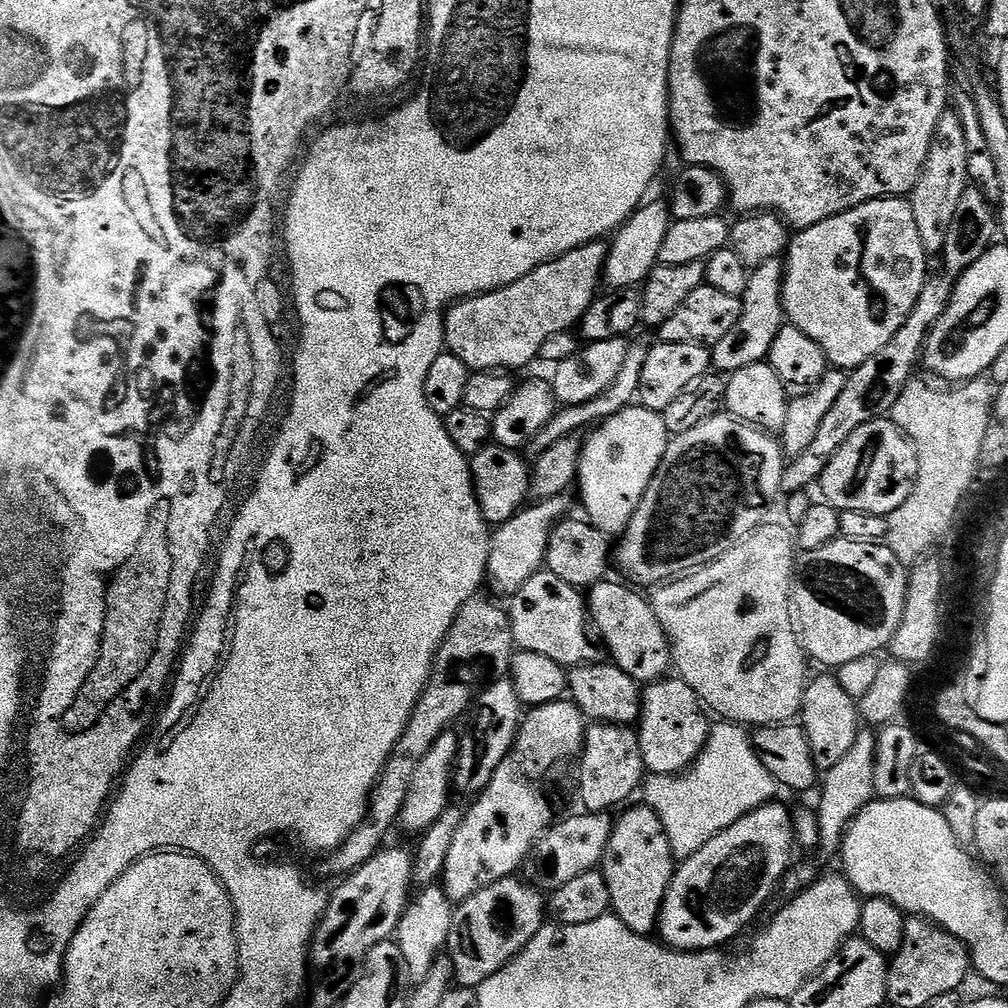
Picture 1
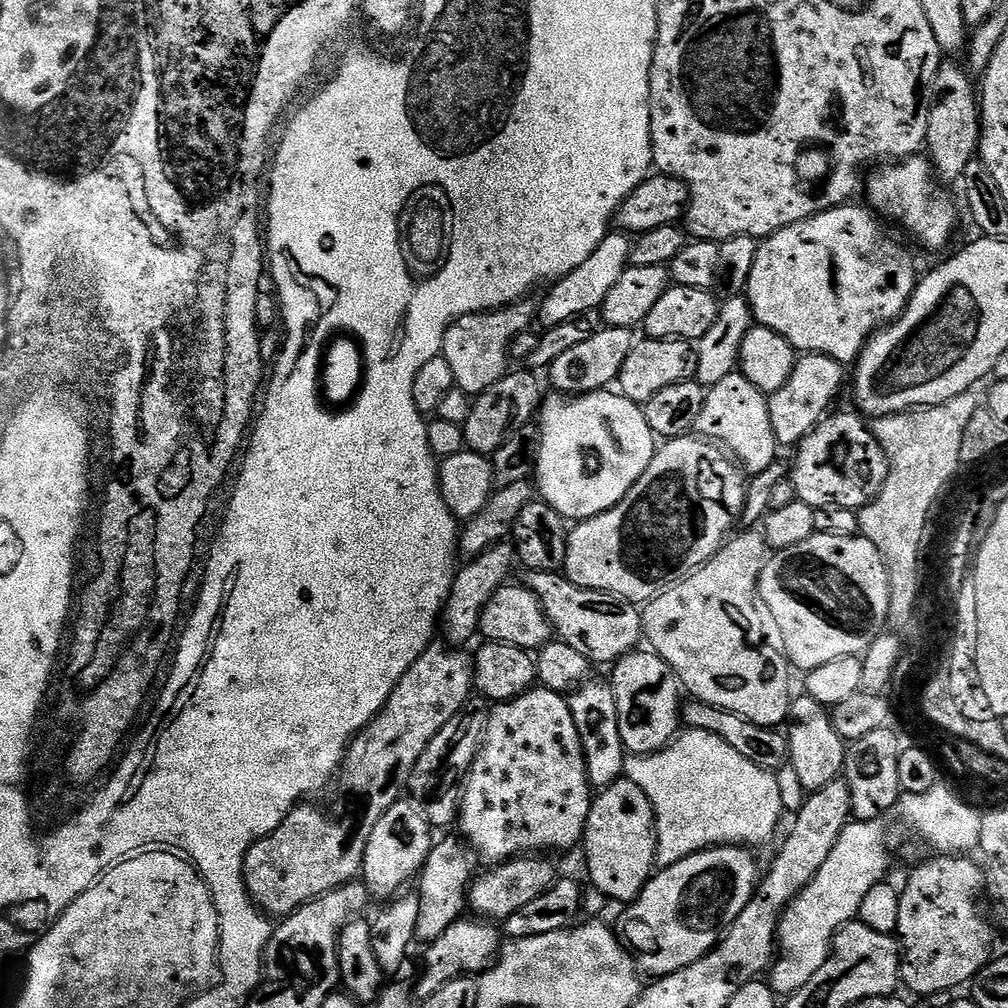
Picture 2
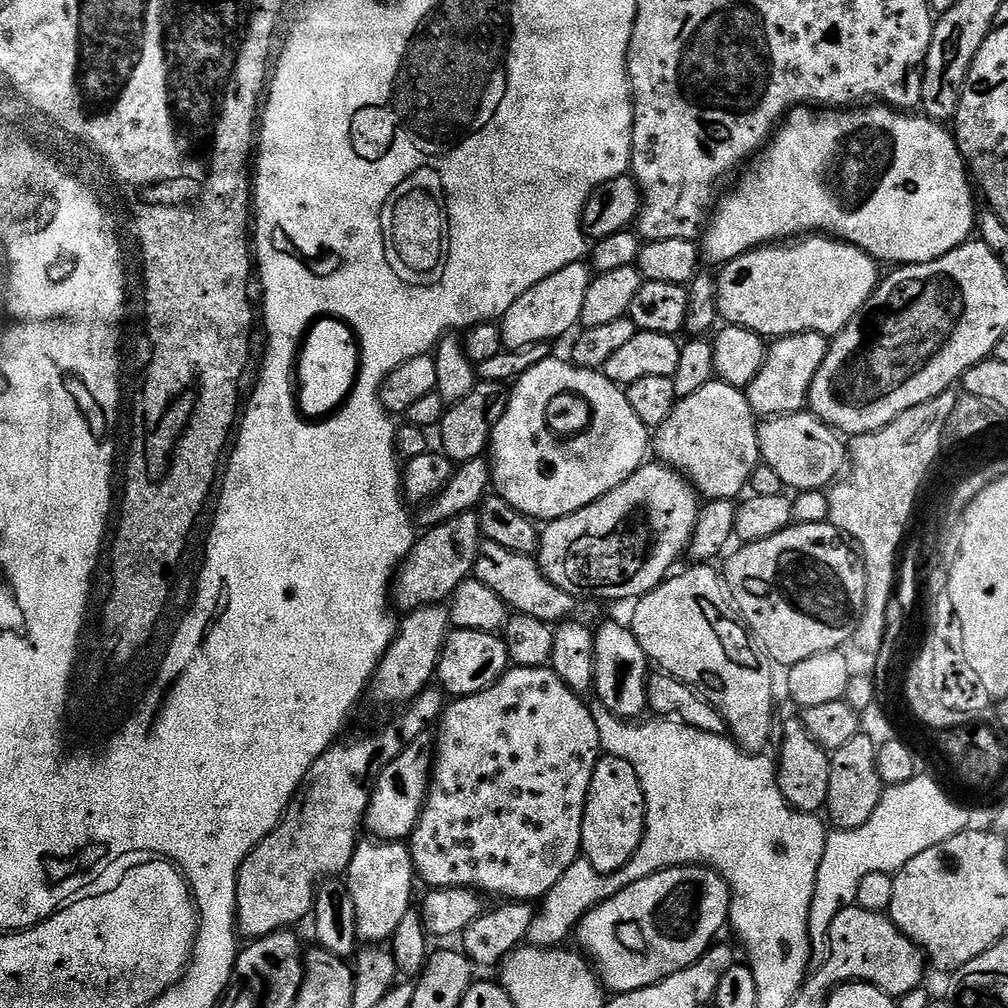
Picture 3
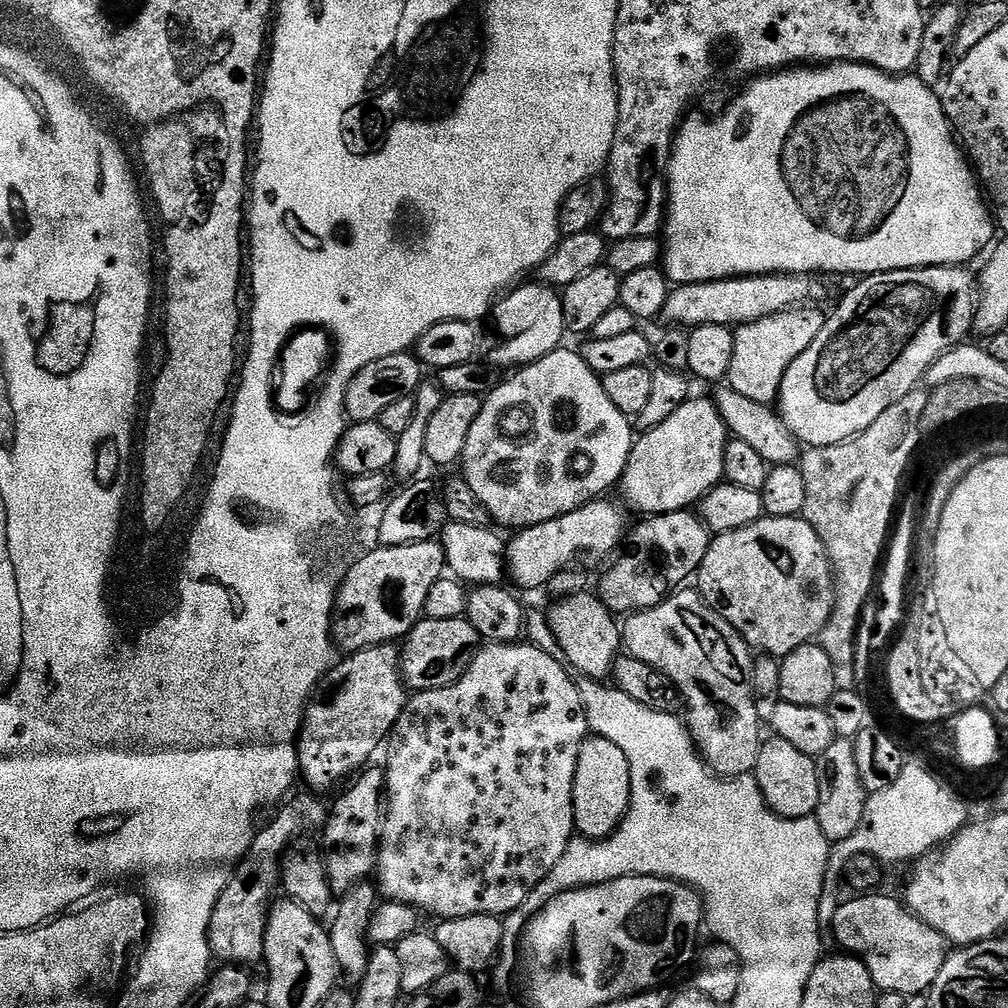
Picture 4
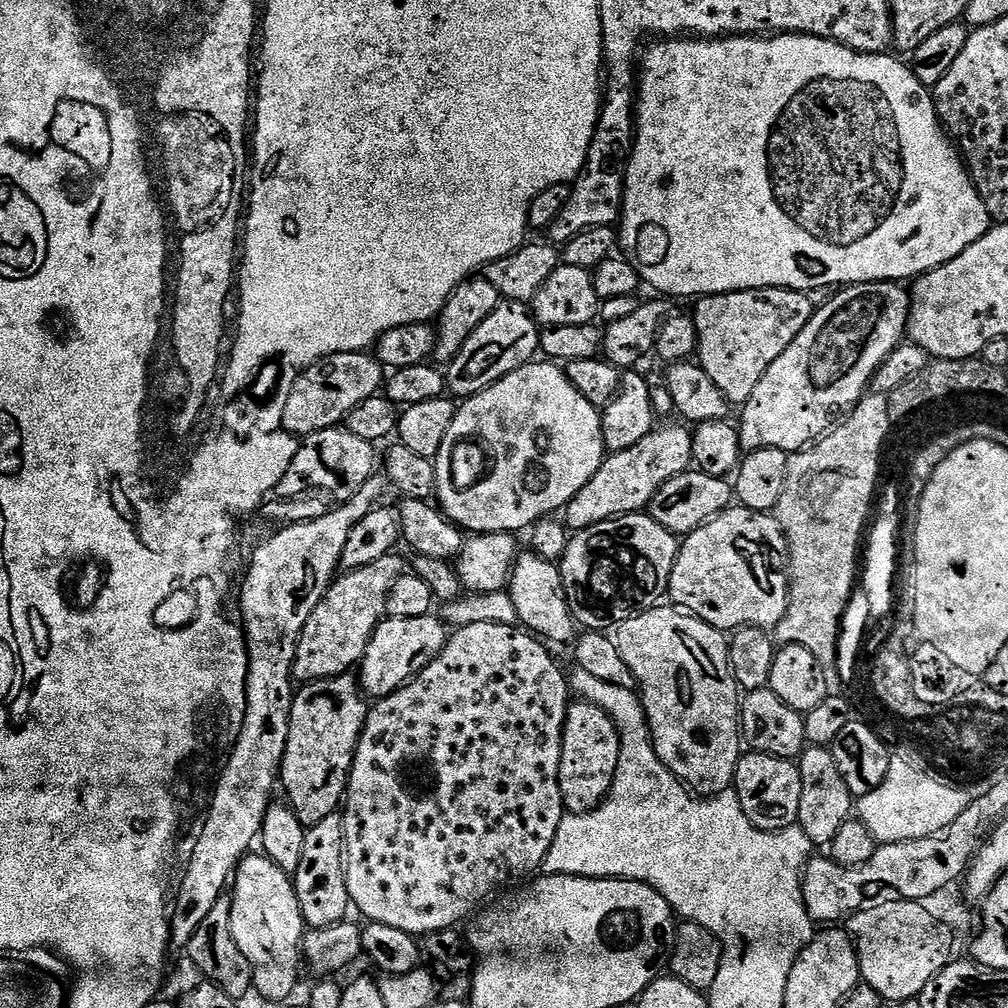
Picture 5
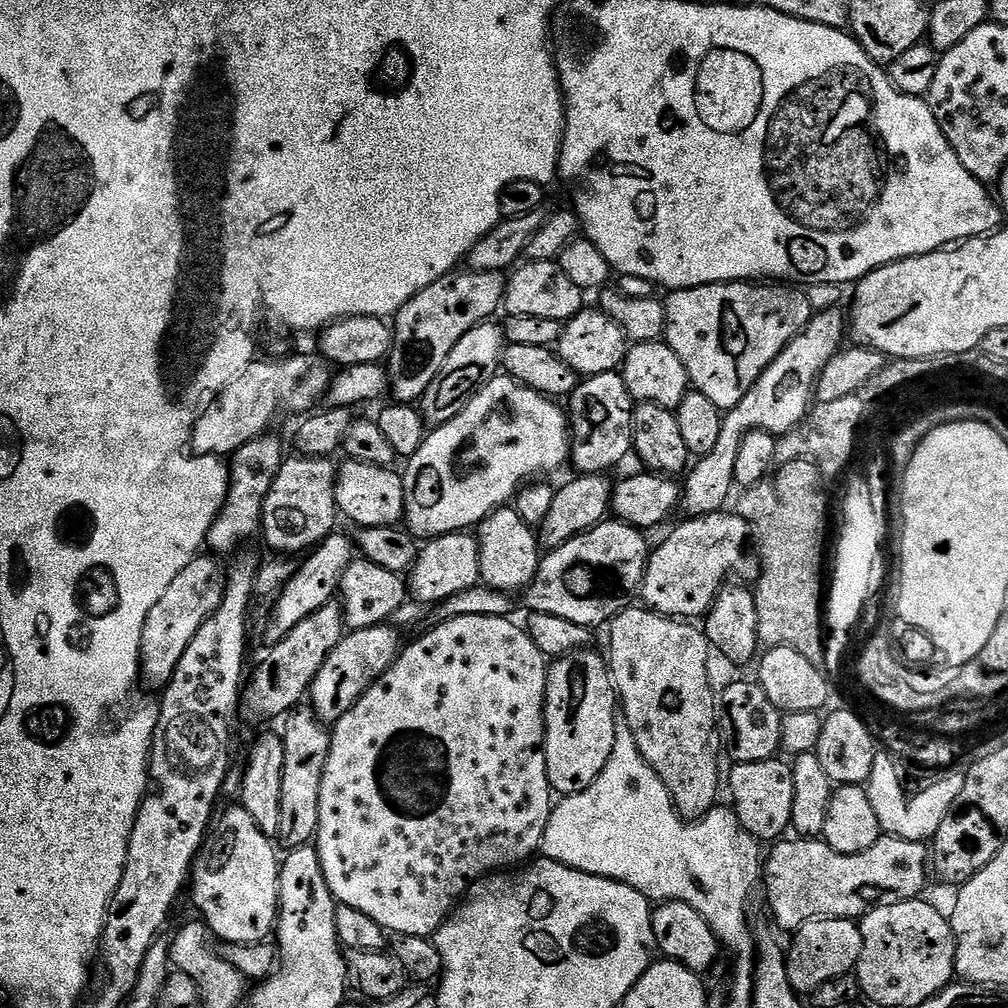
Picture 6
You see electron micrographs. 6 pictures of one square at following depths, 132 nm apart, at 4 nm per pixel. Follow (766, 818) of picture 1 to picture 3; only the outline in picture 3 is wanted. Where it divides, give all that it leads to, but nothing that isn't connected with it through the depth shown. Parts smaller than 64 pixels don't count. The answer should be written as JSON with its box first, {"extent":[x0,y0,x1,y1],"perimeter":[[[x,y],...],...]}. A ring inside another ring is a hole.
{"extent":[574,866,732,993],"perimeter":[[[681,866],[663,868],[651,876],[644,876],[626,886],[606,902],[602,902],[582,919],[574,933],[580,939],[589,961],[598,969],[601,984],[609,993],[633,992],[646,986],[660,984],[670,974],[678,974],[699,960],[713,947],[716,935],[729,923],[728,911],[732,905],[732,892],[719,872],[707,866]]]}

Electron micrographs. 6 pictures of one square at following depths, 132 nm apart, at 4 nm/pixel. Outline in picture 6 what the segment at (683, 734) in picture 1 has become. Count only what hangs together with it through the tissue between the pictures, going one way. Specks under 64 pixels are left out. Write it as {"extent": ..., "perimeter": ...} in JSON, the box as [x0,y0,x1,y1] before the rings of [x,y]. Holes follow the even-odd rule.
{"extent":[474,507,542,594],"perimeter":[[[515,507],[497,508],[475,529],[474,537],[480,549],[480,578],[487,587],[509,594],[525,589],[540,569],[542,544],[533,525],[518,518]]]}

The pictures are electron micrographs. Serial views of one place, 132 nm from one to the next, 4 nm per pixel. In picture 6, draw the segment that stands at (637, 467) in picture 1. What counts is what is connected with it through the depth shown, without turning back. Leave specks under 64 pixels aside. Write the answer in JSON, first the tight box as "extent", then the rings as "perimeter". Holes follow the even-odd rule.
{"extent":[402,374,570,542],"perimeter":[[[497,374],[481,385],[473,393],[469,403],[456,417],[450,418],[448,422],[440,427],[433,427],[425,435],[422,446],[418,446],[416,453],[407,457],[406,464],[408,464],[408,469],[403,469],[402,472],[404,477],[404,515],[406,517],[407,531],[421,541],[427,542],[437,536],[445,536],[451,532],[475,529],[497,508],[505,507],[515,497],[516,493],[520,491],[525,482],[539,477],[536,476],[539,472],[552,472],[555,468],[562,467],[563,464],[567,465],[570,460],[570,425],[565,409],[561,405],[559,408],[556,404],[559,403],[555,399],[543,396],[541,392],[530,390],[525,384],[518,383],[517,380],[513,380],[507,374]]]}

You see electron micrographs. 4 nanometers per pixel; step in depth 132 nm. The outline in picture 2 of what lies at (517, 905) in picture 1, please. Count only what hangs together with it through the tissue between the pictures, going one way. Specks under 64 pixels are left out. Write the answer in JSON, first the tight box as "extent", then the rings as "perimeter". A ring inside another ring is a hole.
{"extent":[414,918,502,1002],"perimeter":[[[461,918],[455,920],[438,939],[427,945],[428,953],[424,956],[424,973],[420,981],[415,981],[414,996],[423,1002],[442,988],[446,982],[460,977],[468,978],[473,974],[480,974],[495,961],[497,953],[502,947],[502,932],[495,923],[483,918]]]}

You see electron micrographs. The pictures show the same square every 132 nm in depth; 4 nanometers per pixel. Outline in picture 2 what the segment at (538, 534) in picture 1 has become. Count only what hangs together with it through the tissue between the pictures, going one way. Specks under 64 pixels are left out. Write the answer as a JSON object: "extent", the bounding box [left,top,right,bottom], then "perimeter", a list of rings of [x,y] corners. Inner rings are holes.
{"extent":[442,542,514,646],"perimeter":[[[501,542],[493,544],[492,547],[485,550],[480,556],[471,557],[468,564],[459,569],[456,575],[452,577],[452,592],[448,595],[442,609],[442,632],[446,637],[447,643],[452,646],[464,646],[468,639],[477,635],[480,627],[480,614],[486,602],[498,591],[503,588],[509,579],[508,571],[514,564],[514,548],[511,543]]]}

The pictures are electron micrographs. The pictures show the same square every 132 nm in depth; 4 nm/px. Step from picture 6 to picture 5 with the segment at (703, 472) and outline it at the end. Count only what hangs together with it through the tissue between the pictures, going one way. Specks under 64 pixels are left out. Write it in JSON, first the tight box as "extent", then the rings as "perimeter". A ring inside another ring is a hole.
{"extent":[739,283,910,454],"perimeter":[[[899,283],[850,284],[841,287],[834,299],[813,311],[810,322],[802,326],[802,334],[798,334],[798,338],[794,338],[794,342],[790,342],[790,346],[786,346],[786,350],[782,350],[782,354],[770,362],[766,374],[762,374],[758,386],[754,386],[754,394],[739,409],[741,449],[749,453],[759,448],[777,448],[791,454],[821,439],[833,423],[832,411],[835,408],[851,410],[864,399],[876,371],[905,339],[909,315],[910,292]]]}

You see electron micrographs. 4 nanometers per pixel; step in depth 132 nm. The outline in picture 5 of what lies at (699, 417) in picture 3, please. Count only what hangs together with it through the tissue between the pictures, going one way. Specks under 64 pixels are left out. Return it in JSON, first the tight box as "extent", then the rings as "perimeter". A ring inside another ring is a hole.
{"extent":[562,424,693,533],"perimeter":[[[672,424],[669,428],[657,427],[642,442],[630,446],[630,450],[613,452],[604,465],[574,494],[574,498],[563,509],[562,516],[573,533],[586,530],[603,520],[626,516],[629,512],[644,512],[660,487],[670,478],[689,471],[693,467],[692,432]]]}

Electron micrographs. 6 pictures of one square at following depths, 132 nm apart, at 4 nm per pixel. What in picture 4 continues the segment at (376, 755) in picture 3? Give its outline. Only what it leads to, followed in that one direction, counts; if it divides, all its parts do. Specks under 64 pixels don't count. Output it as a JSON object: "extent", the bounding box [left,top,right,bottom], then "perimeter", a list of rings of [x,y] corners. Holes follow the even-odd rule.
{"extent":[208,795,329,962],"perimeter":[[[293,795],[279,809],[281,812],[265,828],[263,825],[257,831],[252,839],[248,855],[236,865],[231,873],[228,885],[225,886],[224,892],[214,906],[214,914],[210,918],[208,927],[208,941],[212,947],[213,957],[217,961],[244,962],[240,960],[252,959],[256,959],[257,962],[263,961],[268,913],[277,895],[275,892],[278,892],[282,884],[280,865],[285,852],[288,851],[288,845],[293,840],[303,837],[307,833],[304,832],[307,828],[316,827],[316,830],[320,830],[328,823],[329,805],[327,803],[324,805],[319,795],[307,795]]]}

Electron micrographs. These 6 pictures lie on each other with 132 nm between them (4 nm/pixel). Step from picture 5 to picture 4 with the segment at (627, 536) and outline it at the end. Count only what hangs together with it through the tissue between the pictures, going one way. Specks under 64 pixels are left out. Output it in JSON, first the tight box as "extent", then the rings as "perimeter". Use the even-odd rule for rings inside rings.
{"extent":[598,511,714,614],"perimeter":[[[695,511],[668,512],[665,516],[654,516],[641,519],[641,524],[636,529],[631,529],[630,540],[636,549],[632,556],[624,556],[600,580],[598,595],[600,601],[614,614],[631,614],[645,608],[658,606],[681,587],[684,579],[695,577],[702,566],[702,558],[706,558],[706,550],[712,544],[714,536],[708,531],[704,521]]]}

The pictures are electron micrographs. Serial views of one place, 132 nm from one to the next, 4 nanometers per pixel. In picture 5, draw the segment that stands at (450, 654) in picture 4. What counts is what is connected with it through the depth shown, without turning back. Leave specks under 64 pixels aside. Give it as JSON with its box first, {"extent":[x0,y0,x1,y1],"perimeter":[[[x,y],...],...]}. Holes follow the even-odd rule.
{"extent":[358,614,450,698],"perimeter":[[[436,614],[418,618],[398,618],[388,616],[381,620],[370,638],[370,646],[358,665],[360,687],[368,698],[389,696],[398,691],[403,684],[413,680],[422,669],[446,646],[450,632],[444,629],[442,621]]]}

